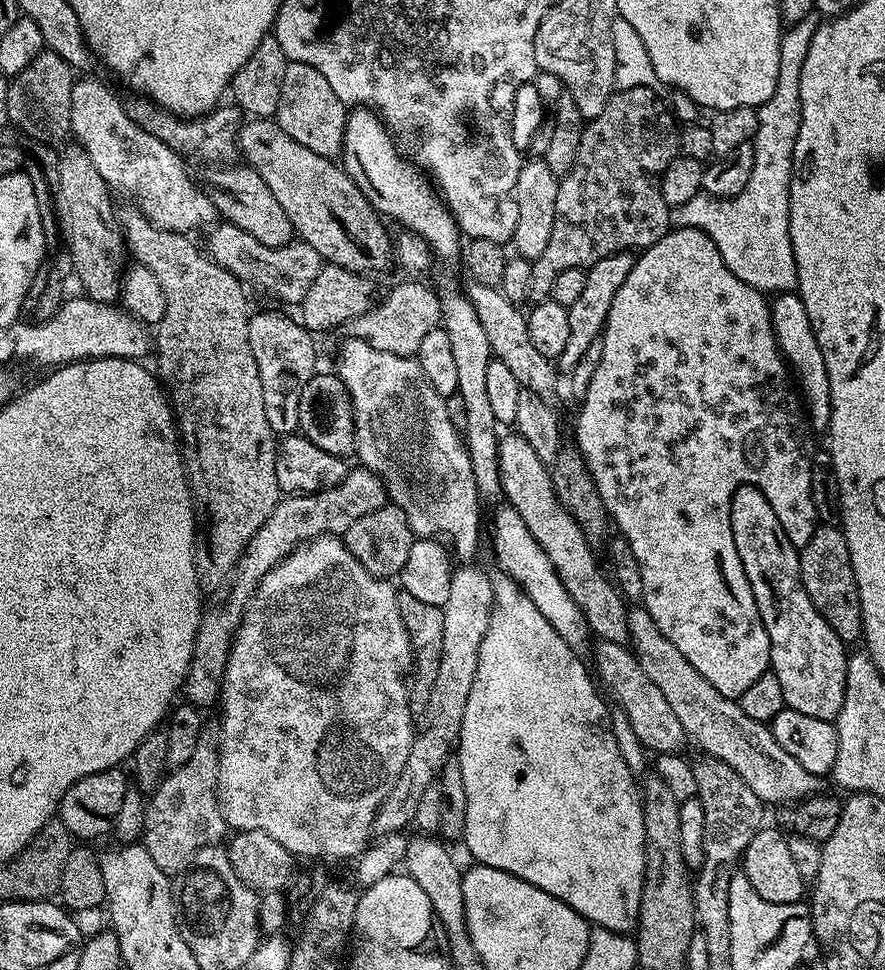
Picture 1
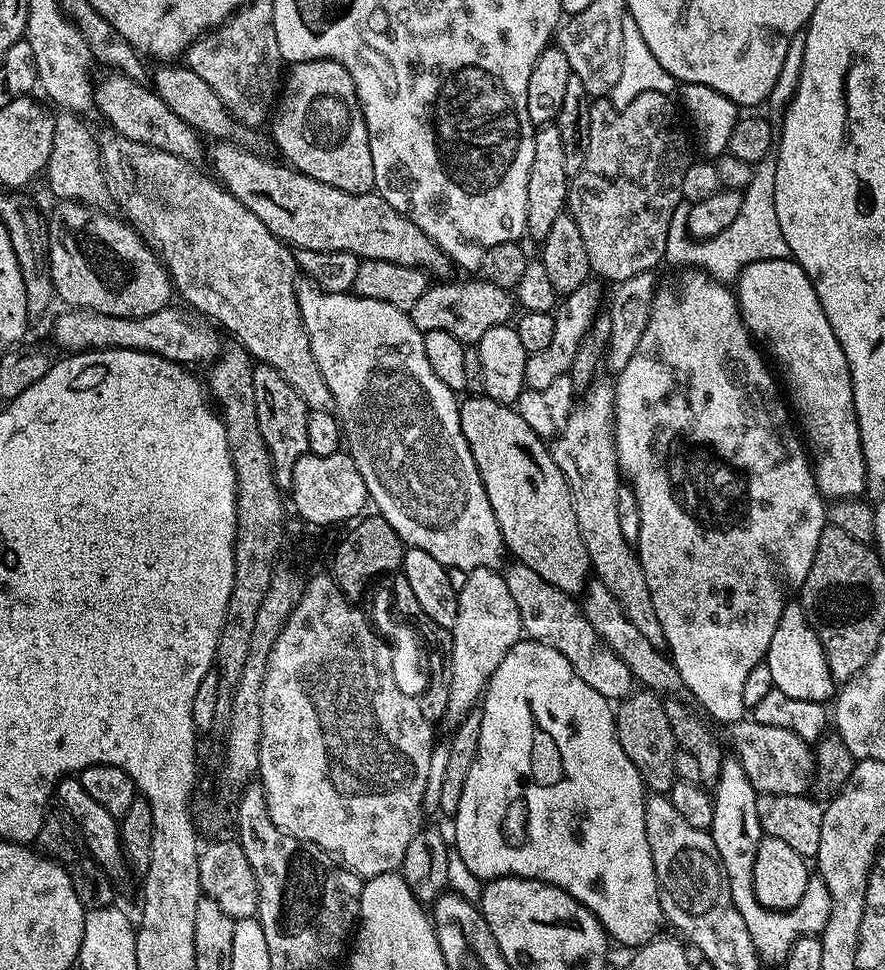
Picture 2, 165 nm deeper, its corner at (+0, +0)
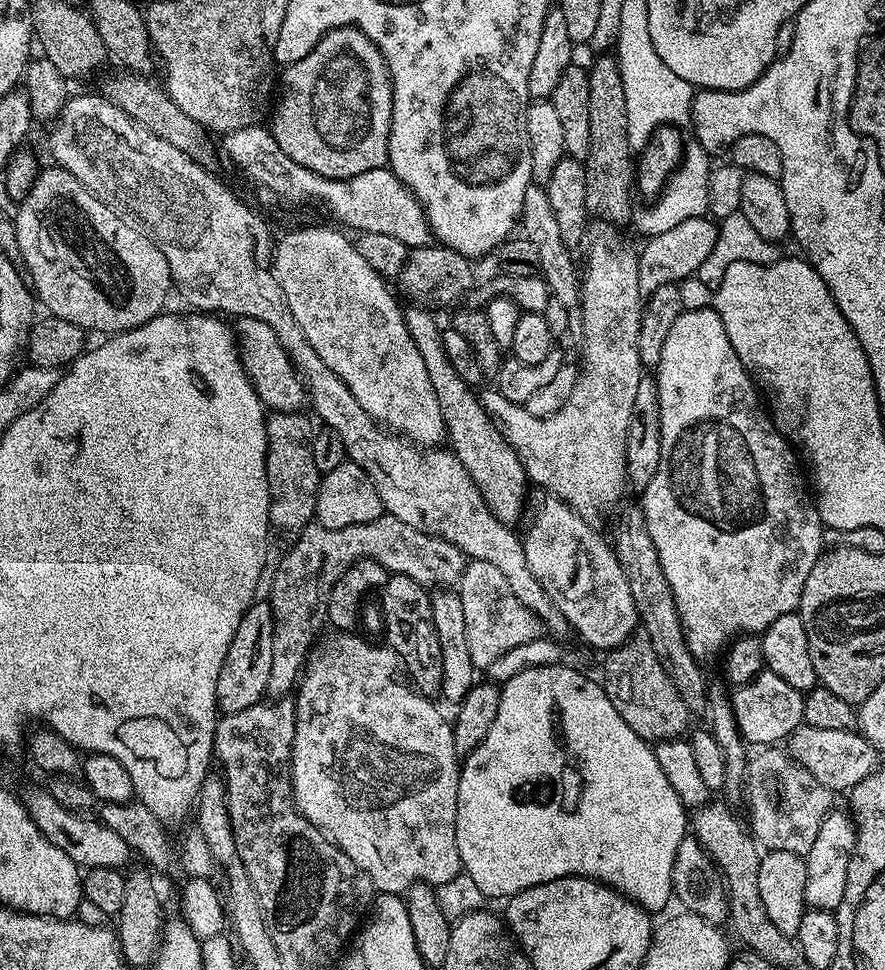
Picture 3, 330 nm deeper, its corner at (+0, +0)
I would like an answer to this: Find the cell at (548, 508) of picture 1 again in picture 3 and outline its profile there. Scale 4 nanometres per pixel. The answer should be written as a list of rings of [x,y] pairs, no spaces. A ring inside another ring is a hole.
[[[412,306],[405,311],[404,321],[406,330],[410,330],[410,338],[414,338],[414,346],[418,346],[418,354],[422,354],[422,362],[426,362],[426,374],[430,374],[430,386],[434,386],[434,394],[442,410],[447,443],[458,462],[466,466],[492,513],[503,524],[515,525],[515,520],[524,512],[524,499],[530,487],[528,474],[518,454],[494,423],[493,416],[482,406],[479,395],[465,380],[458,378],[458,370],[450,366],[442,346],[442,324],[432,316],[435,315],[429,309]]]

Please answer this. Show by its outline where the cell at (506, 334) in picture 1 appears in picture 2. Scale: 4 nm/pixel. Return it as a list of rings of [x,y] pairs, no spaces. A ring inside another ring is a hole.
[[[216,142],[211,146],[213,148],[207,149],[206,156],[207,159],[212,159],[211,171],[215,179],[228,189],[233,198],[242,202],[242,206],[246,206],[246,210],[250,210],[250,214],[254,214],[254,218],[258,218],[258,222],[262,222],[262,226],[270,230],[270,234],[287,242],[293,249],[305,248],[311,252],[349,252],[359,256],[361,260],[381,260],[394,262],[400,266],[423,268],[436,278],[448,278],[453,275],[451,272],[454,272],[454,265],[446,253],[429,236],[422,234],[422,230],[418,230],[418,226],[414,226],[410,218],[394,210],[394,206],[390,206],[390,202],[386,202],[375,191],[366,194],[346,194],[346,190],[326,186],[306,174],[297,172],[287,163],[275,164],[274,161],[267,160],[267,155],[250,152],[238,144]]]

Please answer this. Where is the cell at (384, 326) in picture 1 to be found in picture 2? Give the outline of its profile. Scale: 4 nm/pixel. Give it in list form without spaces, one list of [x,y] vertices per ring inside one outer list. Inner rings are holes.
[[[453,279],[451,282],[436,282],[429,286],[426,294],[422,294],[418,302],[414,302],[410,313],[416,329],[423,333],[446,330],[446,334],[454,334],[454,338],[461,340],[465,346],[472,346],[482,338],[482,334],[486,334],[486,330],[490,330],[490,326],[511,321],[513,297],[489,280],[475,279]]]

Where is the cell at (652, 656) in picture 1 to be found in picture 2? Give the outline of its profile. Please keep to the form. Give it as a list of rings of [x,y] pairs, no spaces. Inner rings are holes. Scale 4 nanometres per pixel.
[[[594,382],[583,389],[577,399],[570,418],[566,418],[564,428],[554,437],[550,444],[550,451],[558,470],[566,478],[572,495],[574,514],[578,522],[578,530],[582,534],[582,542],[586,542],[586,554],[591,571],[618,598],[626,618],[638,626],[638,631],[650,642],[650,646],[663,649],[665,647],[662,634],[662,622],[658,622],[658,614],[654,610],[654,602],[650,599],[650,586],[646,586],[646,574],[640,565],[637,549],[622,538],[622,529],[618,523],[618,486],[622,483],[622,473],[616,464],[616,443],[614,442],[614,394],[615,387],[611,383],[600,384]]]

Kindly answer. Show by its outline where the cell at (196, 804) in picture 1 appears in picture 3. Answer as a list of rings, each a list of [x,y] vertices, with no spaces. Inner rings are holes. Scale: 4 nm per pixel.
[[[387,514],[362,526],[342,526],[342,530],[330,530],[313,522],[285,552],[288,553],[285,554],[284,561],[281,562],[280,569],[272,580],[272,596],[270,595],[274,618],[274,654],[270,657],[267,695],[272,698],[287,697],[297,687],[304,670],[305,659],[321,635],[320,627],[325,627],[326,624],[324,603],[328,601],[332,587],[340,581],[342,574],[346,574],[349,566],[359,560],[373,560],[388,573],[412,578],[414,582],[425,586],[456,586],[459,585],[466,563],[464,553],[455,548],[449,540],[439,536],[427,536],[422,530],[414,530],[414,526],[406,526],[406,522],[398,522],[398,518]]]

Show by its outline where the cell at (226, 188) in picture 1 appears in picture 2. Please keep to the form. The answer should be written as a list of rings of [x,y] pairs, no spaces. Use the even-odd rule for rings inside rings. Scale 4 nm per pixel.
[[[115,70],[104,75],[108,76],[95,81],[94,104],[98,112],[100,108],[101,114],[108,119],[111,131],[115,135],[124,136],[134,142],[142,142],[146,146],[157,148],[166,154],[174,154],[189,162],[199,161],[199,156],[205,155],[205,145],[200,145],[201,133],[186,122],[182,122],[182,118],[178,118],[178,114],[174,114],[174,110],[170,110],[170,106],[162,102],[162,98],[155,90]]]

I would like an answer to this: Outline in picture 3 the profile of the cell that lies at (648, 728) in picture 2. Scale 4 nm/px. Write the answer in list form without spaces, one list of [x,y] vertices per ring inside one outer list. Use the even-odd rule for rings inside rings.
[[[634,634],[603,658],[605,660],[602,683],[606,694],[610,702],[614,702],[614,710],[622,714],[626,726],[630,726],[630,730],[634,730],[638,738],[655,746],[664,743],[665,740],[683,737],[689,731],[690,713],[686,702],[663,670],[648,636]]]

